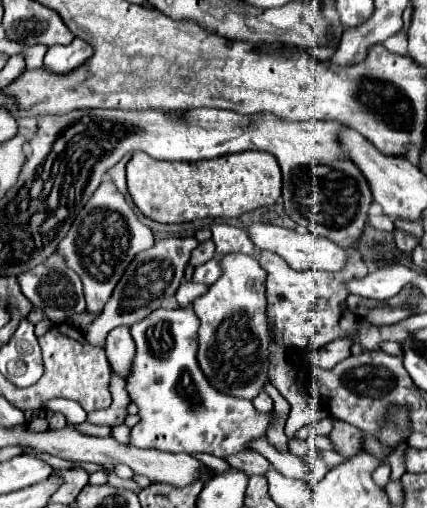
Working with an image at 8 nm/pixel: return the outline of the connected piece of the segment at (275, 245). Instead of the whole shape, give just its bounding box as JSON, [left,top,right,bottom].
[247,223,347,271]

